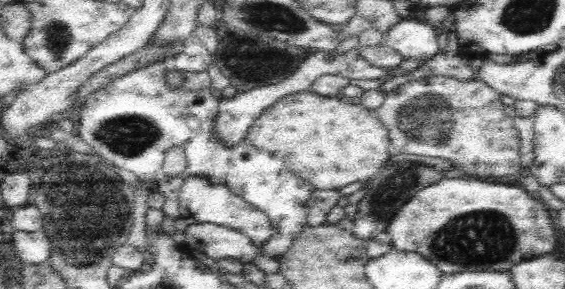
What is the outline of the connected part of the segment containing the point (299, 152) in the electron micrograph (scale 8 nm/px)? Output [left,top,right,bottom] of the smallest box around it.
[246,91,393,190]

